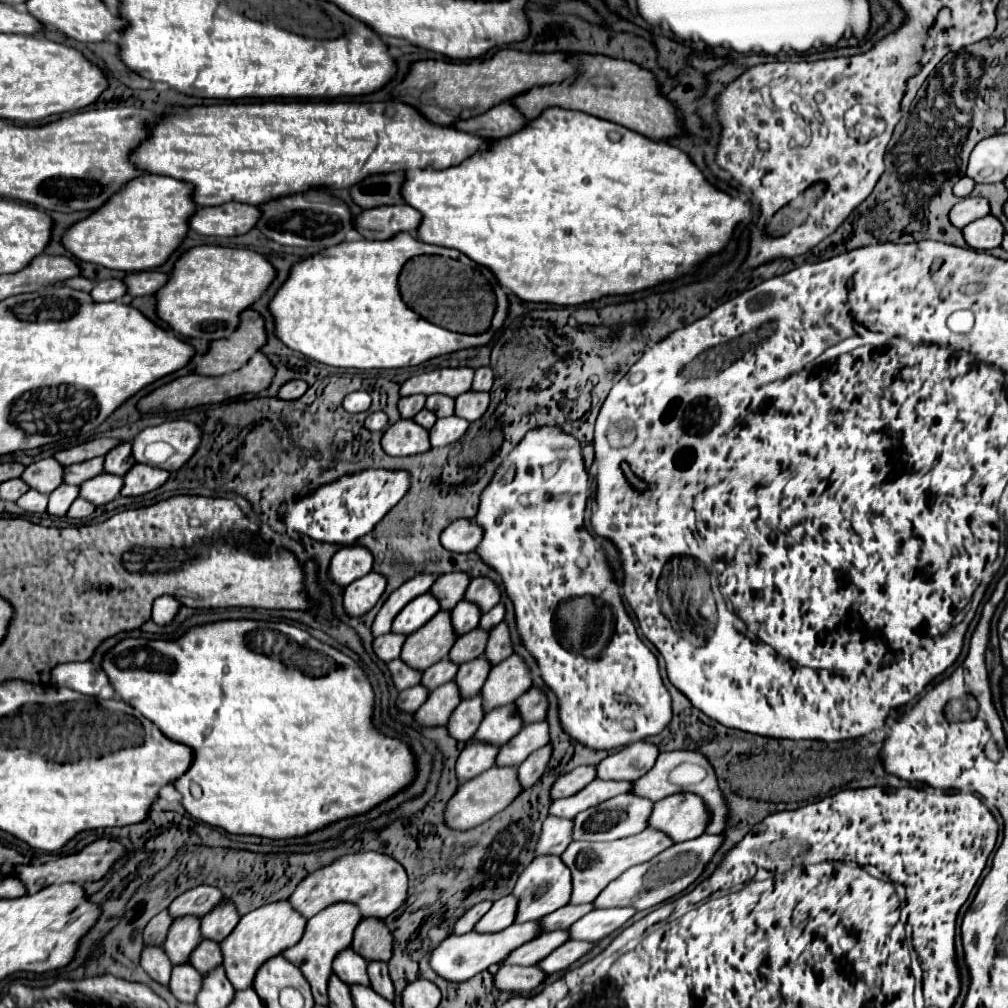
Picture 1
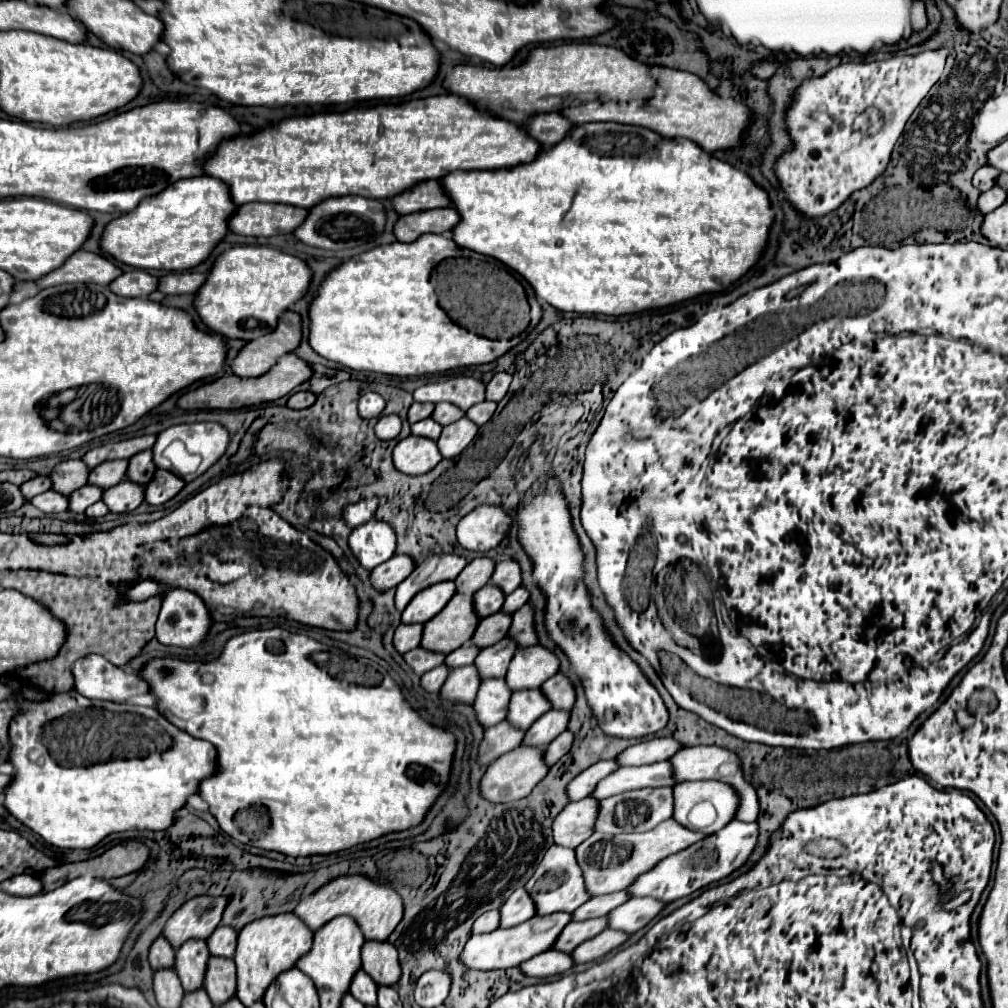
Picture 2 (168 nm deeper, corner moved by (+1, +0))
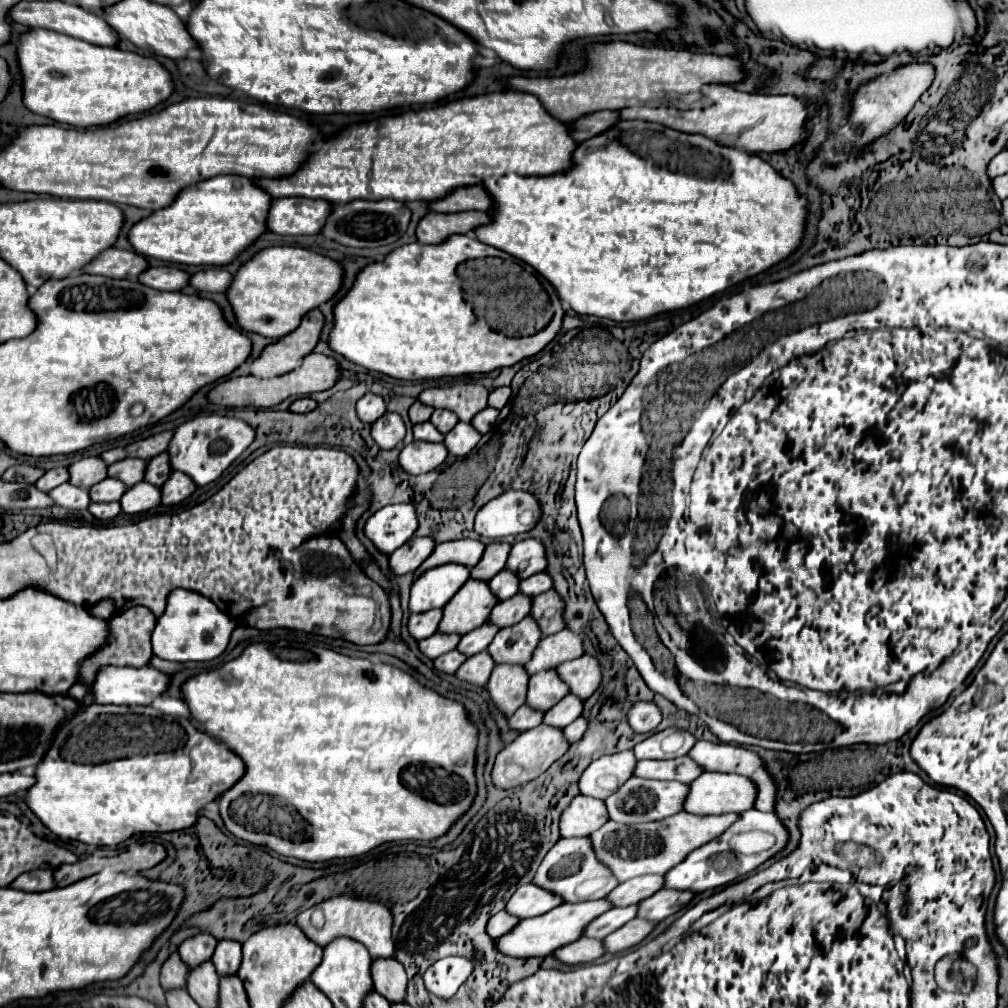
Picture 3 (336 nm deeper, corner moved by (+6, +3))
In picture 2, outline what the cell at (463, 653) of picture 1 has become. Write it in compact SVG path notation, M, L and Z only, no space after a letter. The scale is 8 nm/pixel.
M501 611L493 613L493 615L479 621L479 627L475 629L475 633L467 645L479 647L479 649L495 645L497 641L501 641L507 635L509 625L511 625L511 615L501 613Z

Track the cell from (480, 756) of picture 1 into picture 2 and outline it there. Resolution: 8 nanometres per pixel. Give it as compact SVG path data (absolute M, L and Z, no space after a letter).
M507 721L485 729L481 745L479 745L479 753L477 753L477 763L491 765L503 753L515 749L521 743L523 735L525 735L525 731L511 727Z

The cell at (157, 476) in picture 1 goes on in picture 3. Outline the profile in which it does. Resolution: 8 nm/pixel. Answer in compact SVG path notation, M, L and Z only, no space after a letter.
M172 472L168 482L162 486L162 504L166 504L166 506L180 504L190 494L194 494L194 490L196 490L196 484L194 484L194 480L190 480L190 476L186 476L182 472Z

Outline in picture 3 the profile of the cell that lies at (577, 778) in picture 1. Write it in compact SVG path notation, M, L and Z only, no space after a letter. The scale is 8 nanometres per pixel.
M624 750L618 754L602 756L594 760L580 778L580 792L584 796L592 798L608 798L612 792L616 792L628 778L634 774L636 756L632 750Z

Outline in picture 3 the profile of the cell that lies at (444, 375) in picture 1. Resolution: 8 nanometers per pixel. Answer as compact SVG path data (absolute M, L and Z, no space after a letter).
M454 384L448 388L428 388L418 400L432 408L452 410L462 422L472 422L488 406L488 390L480 384Z

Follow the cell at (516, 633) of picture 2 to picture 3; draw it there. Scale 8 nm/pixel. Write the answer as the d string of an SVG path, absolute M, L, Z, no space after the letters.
M548 590L540 596L534 598L534 604L532 604L532 616L538 620L540 624L540 630L550 636L550 634L556 634L560 630L566 628L566 620L564 620L564 600L558 592L554 590Z

